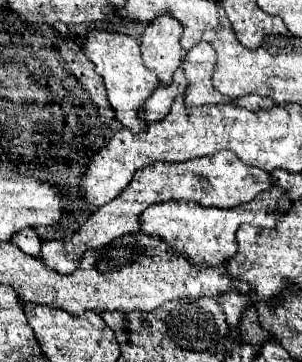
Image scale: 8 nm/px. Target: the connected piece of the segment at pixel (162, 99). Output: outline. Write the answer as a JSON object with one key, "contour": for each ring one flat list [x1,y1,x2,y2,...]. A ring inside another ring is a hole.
{"contour":[[178,69,178,71,174,73,172,85,168,85,168,87,158,87,158,89,148,97,148,101,144,101,144,105,142,105,140,113,138,113,140,121,144,121,144,123,154,123,154,121,164,119,164,115,168,115,168,111,170,111,172,101,180,95,180,87,182,87,182,91,186,89,186,79,184,79,182,69]]}

